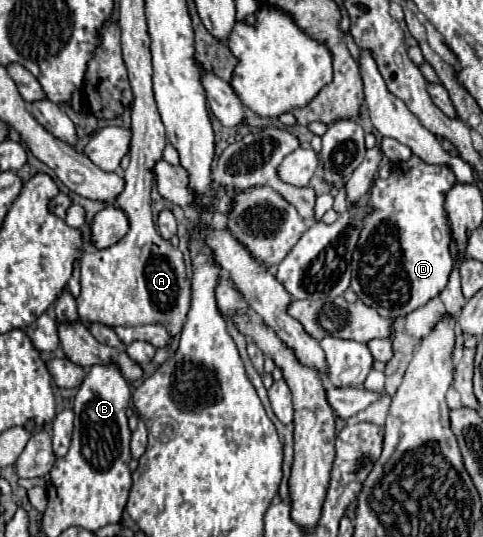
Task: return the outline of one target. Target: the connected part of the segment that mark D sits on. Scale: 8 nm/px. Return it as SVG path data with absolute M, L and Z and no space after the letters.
M414 154L410 160L396 164L386 180L374 180L368 198L372 212L364 216L364 228L352 256L352 290L360 296L358 300L378 310L382 316L402 318L404 314L410 314L414 308L438 296L448 284L454 260L450 252L450 220L444 200L452 184L456 184L456 178L446 166L428 166Z

